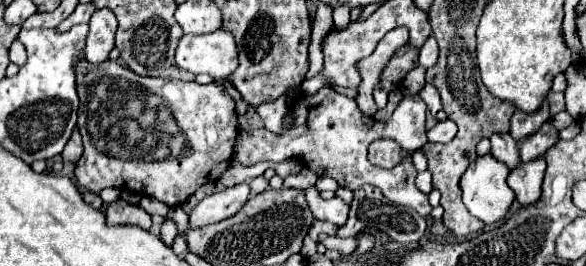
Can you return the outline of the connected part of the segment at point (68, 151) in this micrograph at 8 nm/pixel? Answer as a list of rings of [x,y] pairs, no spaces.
[[[75,129],[75,131],[73,131],[73,135],[71,135],[71,139],[67,141],[67,145],[65,145],[65,149],[63,149],[61,157],[63,157],[65,161],[77,163],[81,155],[83,155],[83,145],[81,145],[81,135],[79,135],[79,131]]]

